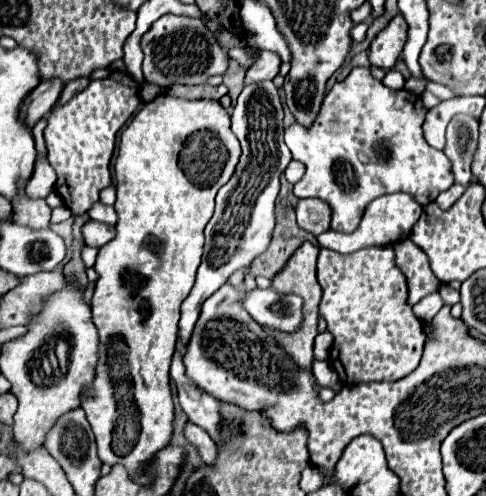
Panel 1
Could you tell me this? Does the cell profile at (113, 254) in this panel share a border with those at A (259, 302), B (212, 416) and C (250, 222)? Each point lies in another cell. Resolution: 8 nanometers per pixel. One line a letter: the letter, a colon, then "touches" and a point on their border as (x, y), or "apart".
A: apart
B: touches (169, 366)
C: touches (194, 280)

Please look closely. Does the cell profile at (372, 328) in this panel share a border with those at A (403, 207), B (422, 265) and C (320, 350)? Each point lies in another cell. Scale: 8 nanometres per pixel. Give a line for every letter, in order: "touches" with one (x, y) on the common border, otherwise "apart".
A: touches (356, 250)
B: touches (402, 273)
C: touches (331, 334)

